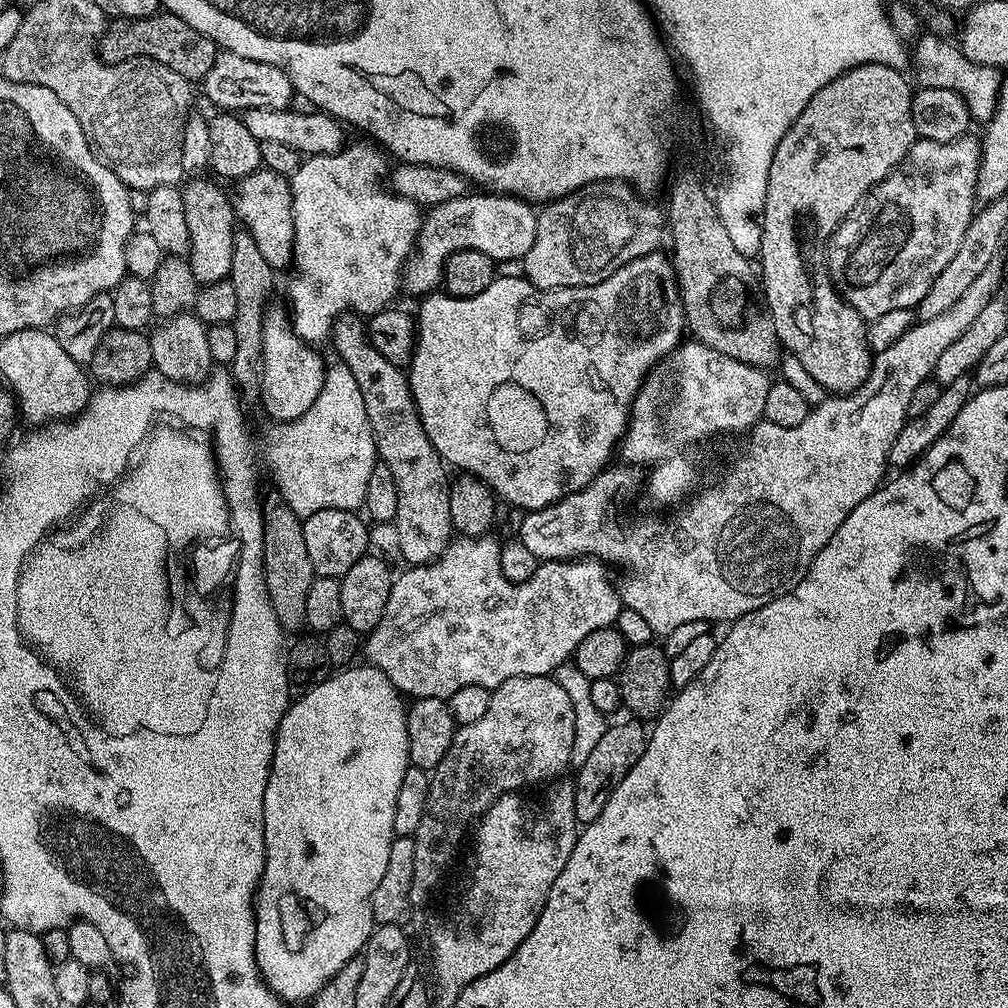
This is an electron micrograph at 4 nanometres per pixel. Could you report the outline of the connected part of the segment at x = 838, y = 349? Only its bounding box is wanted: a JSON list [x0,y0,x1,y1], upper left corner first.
[758,64,918,394]

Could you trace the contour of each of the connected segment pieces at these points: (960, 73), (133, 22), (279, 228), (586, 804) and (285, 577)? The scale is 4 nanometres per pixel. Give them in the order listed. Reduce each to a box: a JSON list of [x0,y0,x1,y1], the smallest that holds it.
[[912,33,1004,124],[98,10,218,82],[234,167,294,270],[574,718,649,825],[262,494,317,634]]

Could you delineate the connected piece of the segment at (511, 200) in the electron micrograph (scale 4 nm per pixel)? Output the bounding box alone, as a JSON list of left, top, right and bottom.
[402,190,538,298]

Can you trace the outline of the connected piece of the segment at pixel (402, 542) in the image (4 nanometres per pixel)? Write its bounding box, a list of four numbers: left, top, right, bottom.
[330,314,454,565]

